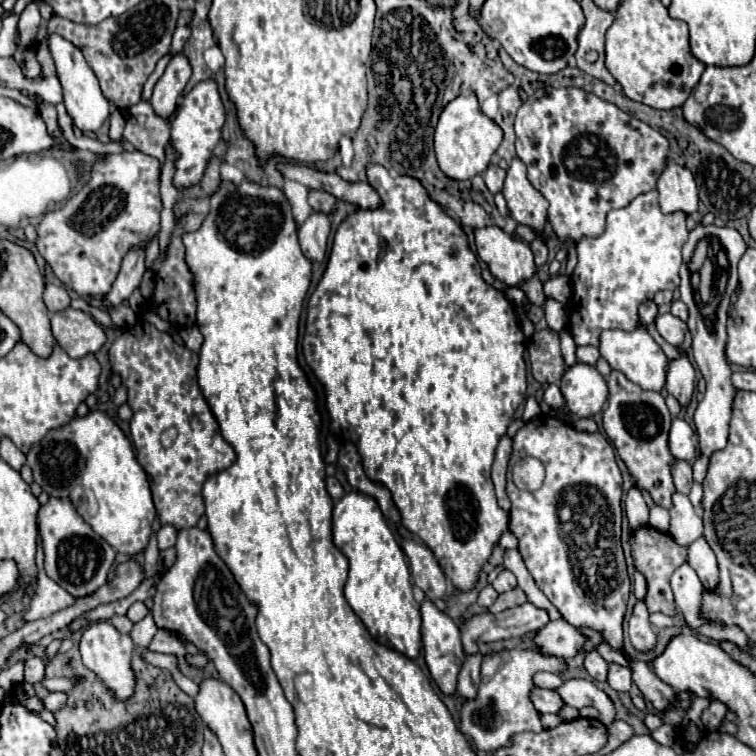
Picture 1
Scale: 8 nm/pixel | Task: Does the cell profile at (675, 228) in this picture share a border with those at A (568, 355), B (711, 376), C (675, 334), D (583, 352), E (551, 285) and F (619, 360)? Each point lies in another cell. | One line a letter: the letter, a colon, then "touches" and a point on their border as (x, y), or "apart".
A: touches (572, 336)
B: touches (681, 259)
C: apart
D: touches (588, 344)
E: touches (572, 290)
F: touches (615, 328)

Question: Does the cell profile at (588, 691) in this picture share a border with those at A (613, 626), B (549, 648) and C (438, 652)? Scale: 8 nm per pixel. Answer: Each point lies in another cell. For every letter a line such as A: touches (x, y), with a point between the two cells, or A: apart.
A: apart
B: apart
C: apart

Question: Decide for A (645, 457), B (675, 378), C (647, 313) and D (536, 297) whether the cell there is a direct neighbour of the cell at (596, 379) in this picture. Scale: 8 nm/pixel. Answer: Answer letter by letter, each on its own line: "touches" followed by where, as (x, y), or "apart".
A: touches (607, 394)
B: apart
C: apart
D: apart

